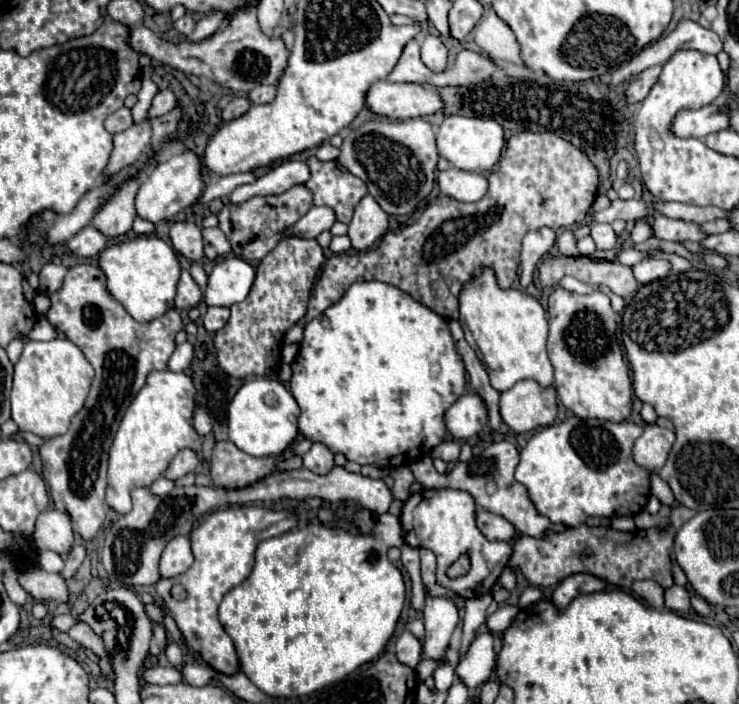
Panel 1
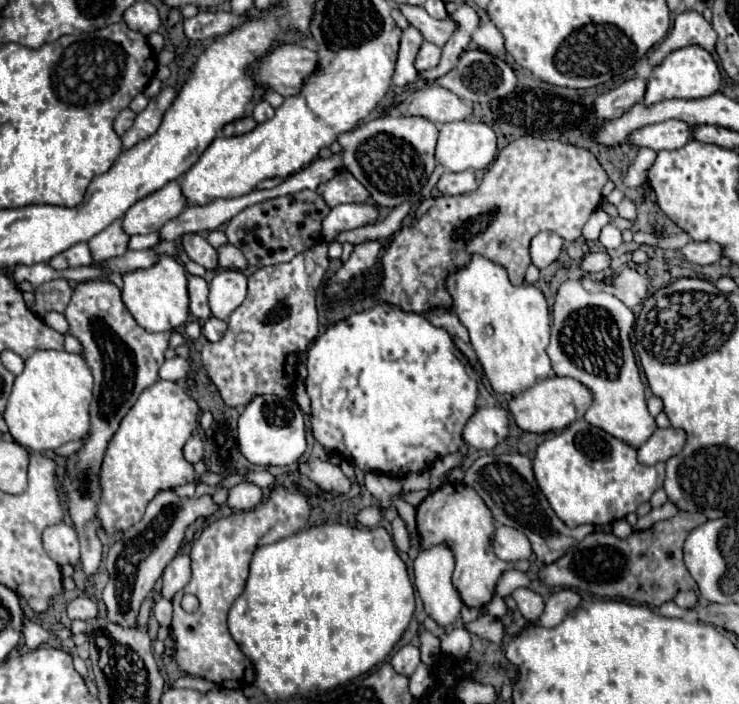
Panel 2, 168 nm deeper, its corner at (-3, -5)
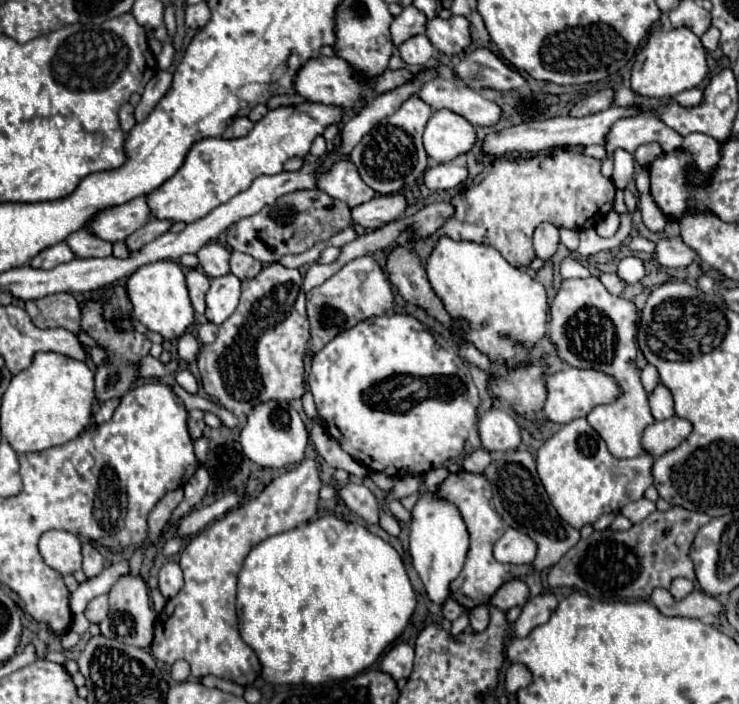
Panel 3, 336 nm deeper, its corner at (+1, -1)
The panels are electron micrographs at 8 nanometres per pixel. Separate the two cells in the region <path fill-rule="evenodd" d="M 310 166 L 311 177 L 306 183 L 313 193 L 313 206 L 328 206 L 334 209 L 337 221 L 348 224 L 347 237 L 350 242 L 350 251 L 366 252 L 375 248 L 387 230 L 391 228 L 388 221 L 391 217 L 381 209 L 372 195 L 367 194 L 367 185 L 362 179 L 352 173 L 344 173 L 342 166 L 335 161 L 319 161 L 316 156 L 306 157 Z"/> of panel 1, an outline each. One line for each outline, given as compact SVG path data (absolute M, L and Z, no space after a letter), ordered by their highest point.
M316 156L306 157L311 177L306 183L313 193L313 206L328 206L334 209L337 221L349 224L353 209L367 195L367 185L352 173L344 173L335 161L319 161Z
M370 194L364 195L353 209L353 217L348 224L350 251L366 252L375 248L391 228L388 221L391 221L391 217L381 209L374 197Z

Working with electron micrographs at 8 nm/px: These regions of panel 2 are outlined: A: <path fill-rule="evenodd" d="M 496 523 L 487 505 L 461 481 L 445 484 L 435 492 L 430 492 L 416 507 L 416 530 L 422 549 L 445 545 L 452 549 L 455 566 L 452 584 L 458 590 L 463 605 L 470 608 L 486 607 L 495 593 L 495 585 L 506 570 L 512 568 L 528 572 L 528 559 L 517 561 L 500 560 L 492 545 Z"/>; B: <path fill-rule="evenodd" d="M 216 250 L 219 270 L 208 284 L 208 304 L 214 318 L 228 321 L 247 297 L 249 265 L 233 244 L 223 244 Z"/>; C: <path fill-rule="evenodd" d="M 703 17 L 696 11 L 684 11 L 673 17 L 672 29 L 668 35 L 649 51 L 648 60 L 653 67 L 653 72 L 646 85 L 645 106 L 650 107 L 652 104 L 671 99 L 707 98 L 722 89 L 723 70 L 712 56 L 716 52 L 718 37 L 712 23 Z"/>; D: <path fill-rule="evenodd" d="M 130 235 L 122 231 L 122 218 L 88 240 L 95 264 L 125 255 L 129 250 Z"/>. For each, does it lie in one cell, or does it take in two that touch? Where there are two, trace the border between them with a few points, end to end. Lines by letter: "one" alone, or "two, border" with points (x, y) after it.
A: one
B: two, border (219, 269), (233, 268), (246, 272)
C: two, border (711, 55), (700, 45), (689, 44), (671, 51), (659, 64), (653, 67)
D: one

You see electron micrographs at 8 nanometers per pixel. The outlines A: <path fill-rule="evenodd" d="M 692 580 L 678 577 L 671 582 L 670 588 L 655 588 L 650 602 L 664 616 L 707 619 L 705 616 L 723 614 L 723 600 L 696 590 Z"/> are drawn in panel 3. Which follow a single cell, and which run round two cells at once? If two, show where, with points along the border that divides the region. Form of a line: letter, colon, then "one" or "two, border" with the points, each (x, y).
A: two, border (668, 589), (674, 599), (680, 599), (694, 589)

